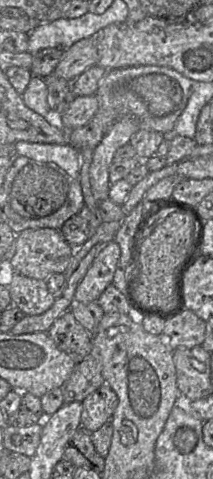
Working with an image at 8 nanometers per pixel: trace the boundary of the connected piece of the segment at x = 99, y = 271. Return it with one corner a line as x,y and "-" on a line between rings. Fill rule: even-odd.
113,240
94,258
78,285
74,298
78,302
97,302
103,291
112,284
120,259
120,247

